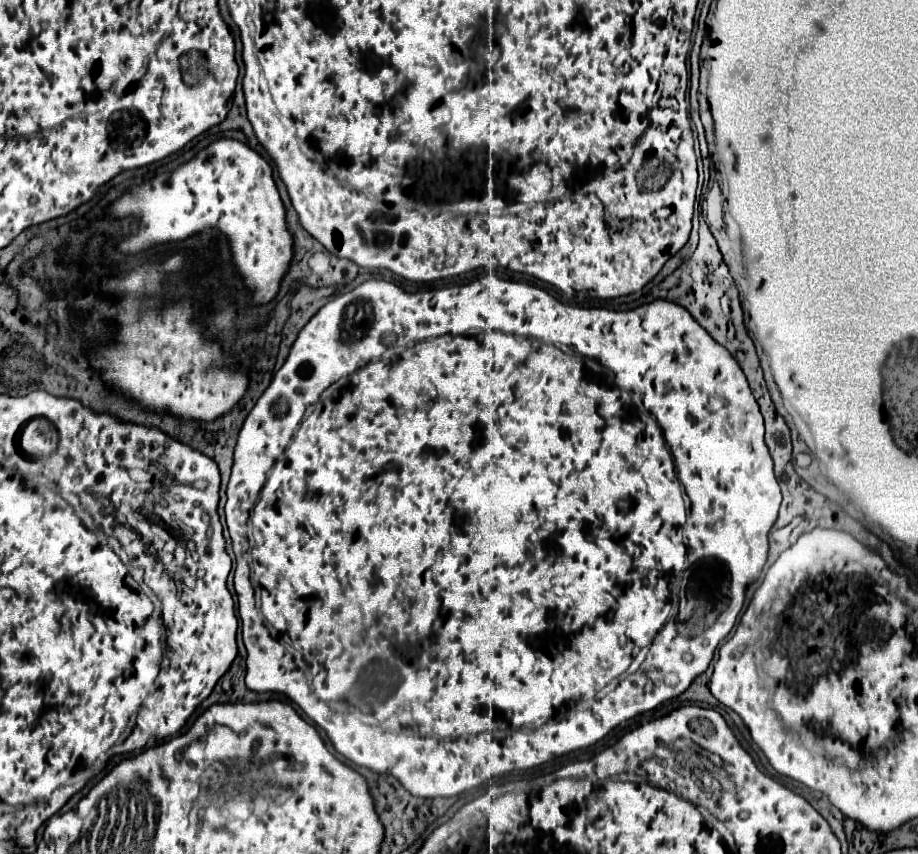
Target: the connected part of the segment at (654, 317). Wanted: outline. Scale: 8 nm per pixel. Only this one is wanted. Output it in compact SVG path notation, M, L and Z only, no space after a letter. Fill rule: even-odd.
M489 272L489 273L486 273L486 274L484 274L484 275L482 275L482 276L480 276L480 277L478 277L478 278L476 278L476 279L475 279L475 280L474 280L474 282L470 282L470 283L469 283L469 284L466 284L466 285L462 285L462 286L450 286L450 287L443 287L443 288L440 288L440 289L429 289L429 288L426 288L426 289L425 289L425 290L423 290L423 289L422 289L422 290L418 290L418 291L417 291L417 292L414 292L414 294L408 294L408 292L404 292L404 290L402 290L402 288L398 288L398 286L397 286L397 285L396 285L396 284L395 284L395 283L394 283L394 282L390 282L390 281L386 281L386 280L366 280L366 282L362 282L362 284L360 284L360 285L359 285L359 286L356 286L356 288L354 288L354 290L352 290L352 292L346 292L346 294L340 294L340 296L338 296L338 298L334 298L334 300L330 300L330 302L328 302L328 304L324 304L324 306L322 306L322 308L320 308L320 310L318 310L318 312L316 312L316 314L314 314L314 316L312 316L312 318L310 318L310 322L308 322L308 324L306 324L306 326L304 326L304 328L302 328L302 330L300 330L300 334L298 334L298 338L296 338L296 342L294 342L294 344L292 344L292 348L290 348L290 354L288 354L288 358L286 358L286 362L284 362L284 366L282 366L282 368L280 368L280 370L278 370L278 372L276 372L276 376L274 376L274 378L272 378L272 382L270 382L270 386L268 386L268 388L266 388L266 392L264 392L264 394L262 394L262 396L260 396L260 400L258 400L258 402L256 402L256 406L254 406L254 408L252 408L252 412L250 412L250 414L248 414L248 416L246 416L246 420L244 420L244 424L242 424L242 430L240 430L240 434L238 434L238 444L236 444L236 450L234 450L234 466L232 466L232 476L230 476L230 482L228 482L228 490L226 490L226 494L228 494L228 502L226 502L226 524L228 524L228 530L230 530L230 538L232 538L232 550L234 550L234 556L236 556L236 572L234 572L234 588L236 588L236 594L238 594L238 614L240 614L240 618L242 618L242 636L244 636L244 646L246 646L246 652L248 652L248 658L246 658L246 686L248 686L248 688L250 688L250 690L256 690L256 692L268 692L268 690L270 690L270 692L280 692L280 694L286 694L286 696L288 696L288 698L290 698L290 700L292 700L292 702L294 702L294 704L298 704L298 706L300 706L300 708L302 708L302 710L304 710L304 712L306 712L306 714L308 714L308 718L310 718L310 720L314 720L314 722L316 722L316 724L318 724L318 726L320 726L320 728L324 728L324 730L326 730L326 734L328 734L328 738L330 738L330 740L332 740L332 744L334 744L334 748L336 748L336 750L338 750L338 752L340 752L340 754L342 754L342 756L346 756L346 758L348 758L348 760L352 760L352 762L354 762L354 764L358 764L358 766L366 766L366 768L370 768L370 770L374 770L374 772L380 772L380 774L384 774L384 772L386 772L386 774L392 774L392 776L396 776L396 778L398 778L398 780L400 780L400 782L402 782L402 786L404 786L404 788L406 788L406 790L408 790L408 792L410 792L410 794L414 794L414 796L422 796L422 798L436 798L436 796L456 796L456 794L460 794L460 792L464 792L464 790L470 790L470 788L476 788L476 786L480 786L480 784L484 784L484 782L486 782L486 780L490 780L490 778L494 778L494 776L500 776L500 774L501 774L501 775L504 775L504 774L506 774L506 772L512 772L512 770L526 770L526 768L534 768L534 766L538 766L538 764L544 764L544 762L548 762L548 760L554 760L554 758L558 758L558 756L562 756L562 754L568 754L568 752L572 752L572 750L580 750L580 748L586 748L586 746L590 746L590 744L594 744L594 742L598 742L598 740L600 740L600 738L604 738L604 736L606 736L606 734L608 734L608 732L610 732L610 730L612 730L612 728L616 728L616 726L618 726L618 724L620 724L620 722L624 722L624 720L630 720L630 718L634 718L634 716L636 716L636 714L642 714L642 712L648 712L648 710L652 710L652 708L656 708L656 706L658 706L658 704L662 704L662 702L664 702L664 700L668 700L668 698L674 698L674 696L680 696L680 694L682 694L682 692L684 692L684 690L686 690L686 688L688 688L688 686L690 686L690 684L692 684L692 680L694 680L694 678L696 678L696 676L698 676L698 674L702 674L702 672L704 672L704 670L706 670L706 668L708 668L708 667L709 667L709 666L710 666L710 662L711 662L711 661L712 661L712 659L713 659L713 656L714 656L714 653L715 653L715 650L716 650L716 649L717 649L717 648L718 648L718 647L719 647L719 645L720 645L720 642L721 642L721 641L722 641L722 638L724 638L724 636L726 636L726 634L728 634L728 632L730 632L730 630L732 630L732 626L734 626L734 622L736 622L736 618L738 618L738 612L740 612L740 610L742 610L742 606L744 606L744 594L746 594L746 586L748 586L748 584L750 584L750 582L754 582L754 580L756 580L756 578L758 578L758 576L760 576L760 572L762 572L762 566L764 566L764 562L766 562L766 554L768 554L768 530L770 530L770 528L772 528L772 524L774 524L774 522L776 522L776 516L778 516L778 508L780 508L780 500L782 500L782 496L780 496L780 486L778 486L778 480L776 480L776 476L774 476L774 470L772 470L772 458L770 458L770 452L768 452L768 448L766 448L766 444L764 444L764 420L762 420L762 414L760 414L760 410L758 410L758 404L756 404L756 400L754 400L754 396L752 396L752 392L750 392L750 386L748 386L748 384L746 384L746 378L744 378L744 372L742 372L742 370L740 370L740 368L738 368L738 364L736 364L736 360L734 360L734 358L732 358L732 356L730 356L730 352L726 352L726 348L722 348L722 346L720 346L720 344L716 344L716 342L714 342L714 340L712 340L712 338L710 338L710 334L708 334L708 332L706 332L706 330L702 330L702 328L700 328L700 324L698 324L698 322L696 322L696 320L694 320L694 318L692 318L692 314L690 314L690 312L686 312L686 308L682 308L682 306L678 306L678 304L674 304L674 302L668 302L668 300L654 300L654 301L652 301L652 302L650 302L650 304L644 304L644 305L642 305L642 306L640 306L640 308L634 308L634 309L632 309L632 310L626 310L626 311L616 311L616 310L610 310L610 309L607 309L607 308L602 308L602 307L600 307L600 308L586 308L586 307L581 307L581 306L572 306L572 305L569 305L569 304L566 304L566 303L562 303L562 302L560 302L560 301L558 301L558 300L556 300L556 298L552 298L552 296L551 296L551 295L550 295L550 294L549 294L549 293L548 293L548 292L546 292L546 291L545 291L545 290L542 290L542 288L540 288L540 287L538 287L538 286L536 286L536 285L534 285L534 284L530 284L530 283L528 283L528 284L526 284L526 283L524 283L524 282L519 282L519 281L513 281L513 280L508 280L508 279L502 279L502 278L500 278L500 277L498 277L498 275L496 275L496 274L495 274L495 273L493 273L493 272ZM394 336L396 336L396 342L394 342L394 344L384 344L384 342L382 342L382 338L394 338ZM596 358L604 358L604 366L602 366L602 364L600 364L600 362L598 362L598 360L596 360ZM280 398L282 398L282 400L286 400L286 402L288 402L288 412L286 412L286 414L284 414L284 416L276 416L276 414L274 414L274 410L272 410L272 408L274 408L274 404L276 404L276 402L278 402L278 400L280 400ZM638 412L650 412L650 414L652 414L652 416L654 416L654 418L656 418L656 420L654 420L654 422L656 422L656 428L658 428L658 430L654 430L654 428L652 428L652 430L644 430L644 432L642 432L642 436L640 436L640 432L638 432L638 416L640 416L640 414L638 414ZM680 482L682 482L682 486L684 486L684 490L686 490L686 494L688 494L688 498L690 498L690 520L686 520L686 510L684 510L684 500L682 500L682 496L680 496ZM252 506L254 506L254 512L252 512L252 524L254 524L254 548L252 548L252 568L250 568L250 522L248 522L248 518L250 518L250 510L252 510ZM682 526L686 526L686 538L688 538L688 546L686 546L686 544L684 544L684 536L682 536ZM252 572L256 572L256 574L258 574L258 582L260 582L260 586L262 586L262 592L260 592L260 598L262 598L262 602L260 602L260 610L258 610L258 608L256 608L256 598L254 598L254 584L252 584L252 580L250 580L250 574L252 574ZM678 574L682 574L682 586L680 586L680 592L678 592L678 604L676 604L676 608L674 608L674 612L672 612L672 614L670 614L670 620L666 620L666 618L668 618L668 590L672 590L672 584L674 584L674 580L676 580L676 578L678 578ZM708 616L710 616L710 618L712 618L712 616L714 616L714 618L712 618L712 620L710 620L710 624L708 624L708 626L706 626L706 630L704 630L704 632L702 632L702 628L700 628L700 626L702 626L702 624L698 624L698 618L704 618L704 620L706 620L706 618L708 618ZM266 624L272 624L272 626L274 626L274 628L276 628L276 632L278 632L278 640L276 640L276 638L274 638L274 636L272 636L272 634L270 634L270 630L268 630L268 626L266 626ZM282 644L290 644L290 646L292 646L292 648L294 648L294 650L298 650L298 652L300 652L300 654L302 654L302 656L304 656L304 658L316 658L316 654L318 654L318 652L326 652L326 654L330 654L330 652L332 652L332 654L330 654L330 656L340 656L340 654L350 654L350 656L348 656L348 658L346 658L346 656L342 656L342 664L338 664L338 660L334 660L334 664L330 664L330 668L346 668L346 672L350 672L350 664L356 664L356 672L370 672L370 674L378 674L378 684L382 684L382 686L386 686L386 690L382 690L382 688L378 688L378 686L370 686L370 674L358 674L358 676L360 676L360 678L356 678L356 676L350 676L350 712L354 712L354 710L358 710L358 712L360 712L360 708L362 708L362 710L364 710L364 712L366 712L366 714L372 714L372 716L374 716L374 718L376 718L376 720L378 720L378 726L380 726L380 728L378 728L378 726L370 726L370 724L364 724L364 722L360 722L360 720L358 720L358 718L356 718L356 716L354 716L354 714L350 714L350 712L346 712L346 710L334 710L334 708L332 708L332 706L330 706L330 704L328 704L328 702L324 702L324 700L320 700L320 698L318 698L318 696L316 696L316 694L314 694L314 692L312 692L312 690L310 690L310 686L308 686L308 682L306 682L306 678L304 678L304 672L302 672L302 670L298 670L298 668L296 668L296 664L294 664L294 658L292 658L292 654L290 654L290 652L286 652L286 648L284 648L284 646L282 646ZM648 644L650 644L650 652L648 652L648 656L646 656L646 660L644 660L644 664L642 664L642 666L640 666L640 668L638 668L638 672L634 672L634 674L630 674L630 675L623 675L623 674L624 674L624 673L625 673L625 672L626 672L626 671L627 671L627 670L628 670L628 666L630 666L630 664L632 664L632 660L634 660L634 658L636 658L636 654L638 654L638 652L640 652L640 650L642 650L642 648L644 648L644 646L648 646ZM568 708L572 708L572 710L570 710L570 712L568 712L568 716L566 716L566 718L556 718L556 716L562 716L562 712L566 712L566 710L568 710ZM478 732L508 732L508 734L504 734L504 736L502 736L502 734L492 734L492 736L478 736Z

